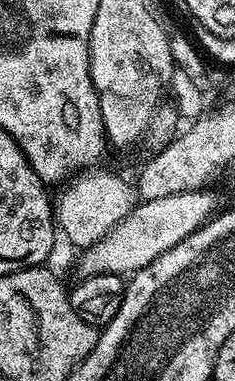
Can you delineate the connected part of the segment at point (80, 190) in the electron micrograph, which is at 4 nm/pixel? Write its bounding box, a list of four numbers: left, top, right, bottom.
[55,168,135,248]

